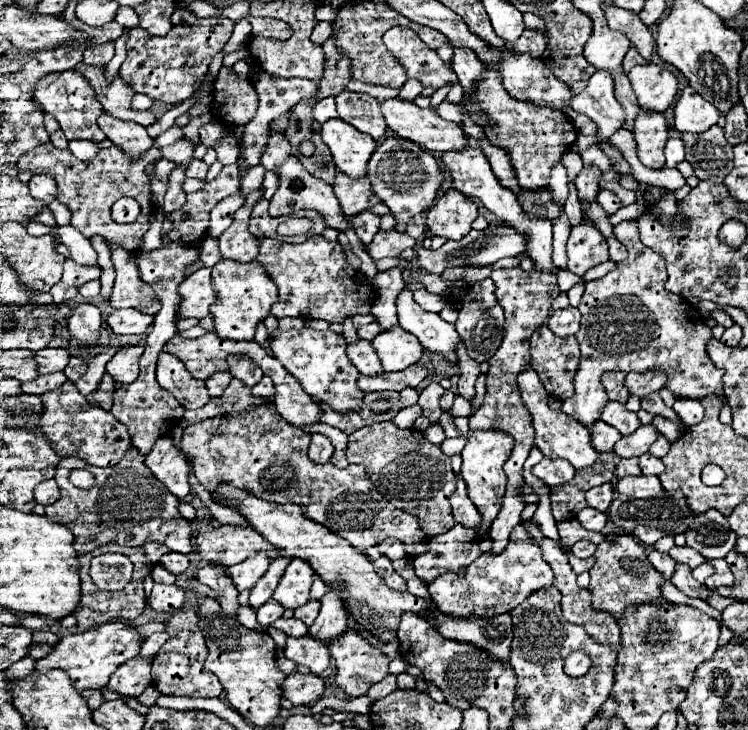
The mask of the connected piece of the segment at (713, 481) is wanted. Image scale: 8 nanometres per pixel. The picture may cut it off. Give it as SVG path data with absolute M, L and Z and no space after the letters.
M707 464L702 470L702 481L711 486L720 485L725 479L724 471L715 464Z

